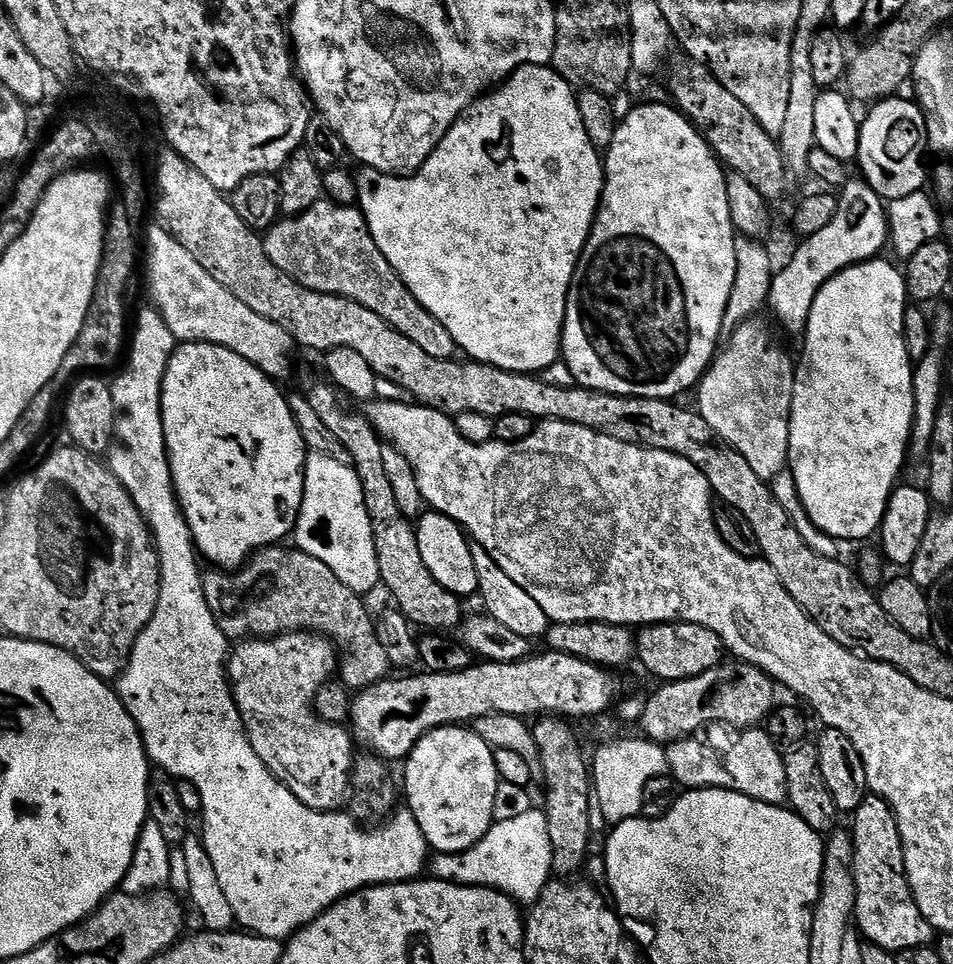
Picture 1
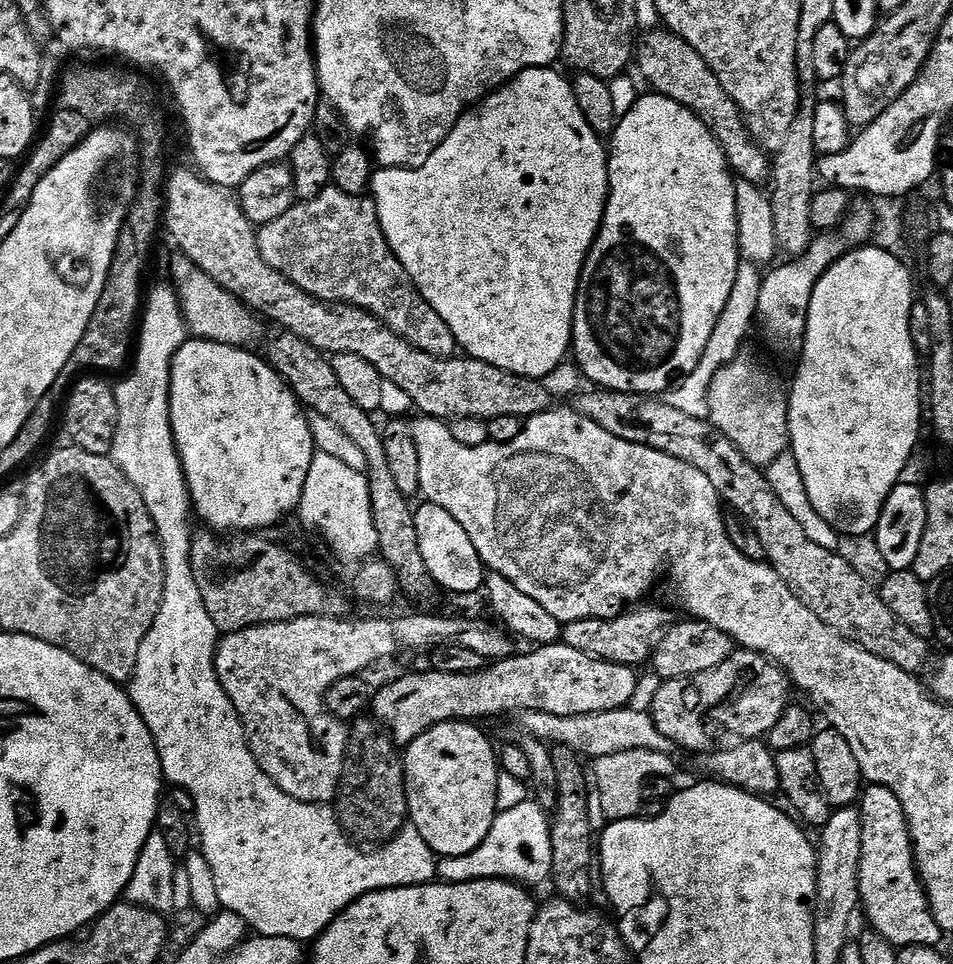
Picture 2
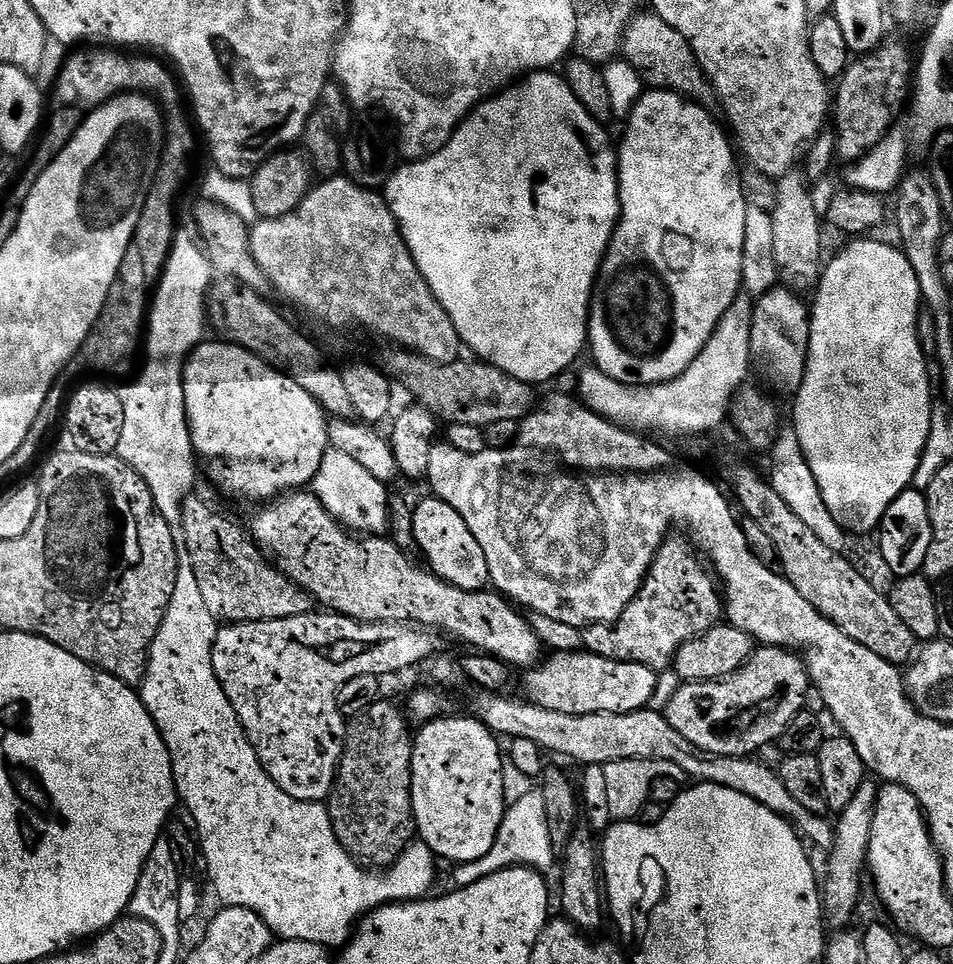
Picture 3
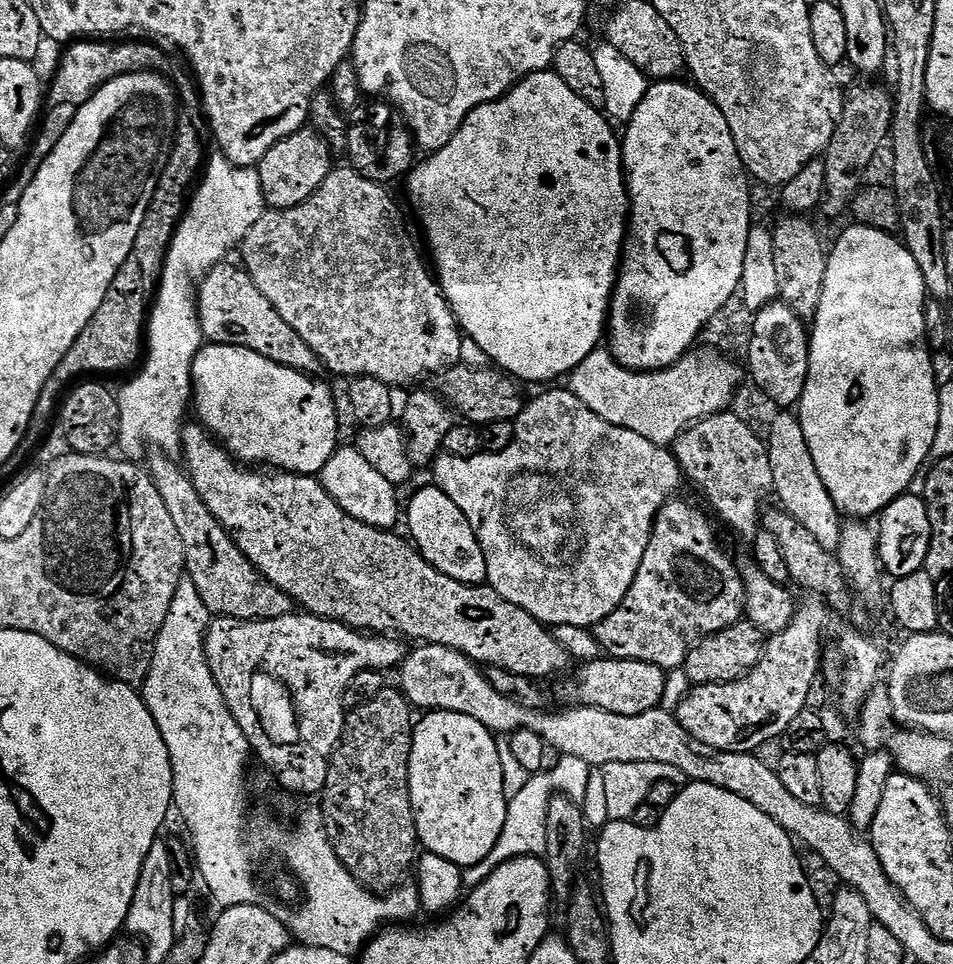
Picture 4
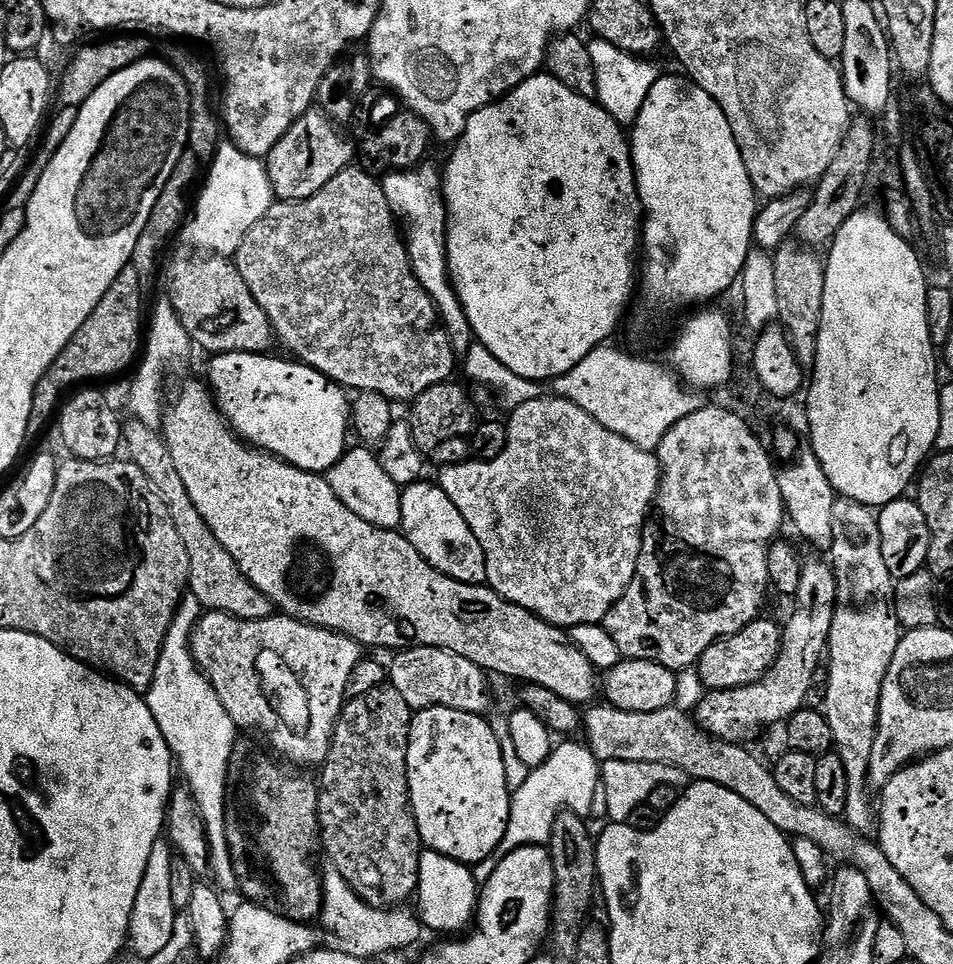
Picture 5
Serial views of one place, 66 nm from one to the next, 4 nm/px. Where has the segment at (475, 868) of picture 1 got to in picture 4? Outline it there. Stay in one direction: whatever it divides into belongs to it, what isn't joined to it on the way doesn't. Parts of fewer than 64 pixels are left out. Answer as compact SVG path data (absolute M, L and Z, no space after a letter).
M560 756L557 761L553 768L551 765L539 774L532 774L526 786L509 800L506 822L502 826L498 842L478 866L481 873L487 874L500 864L519 856L543 857L546 850L546 810L550 806L550 798L553 794L577 794L576 792L584 792L588 788L589 764L582 762L582 758L573 756Z

